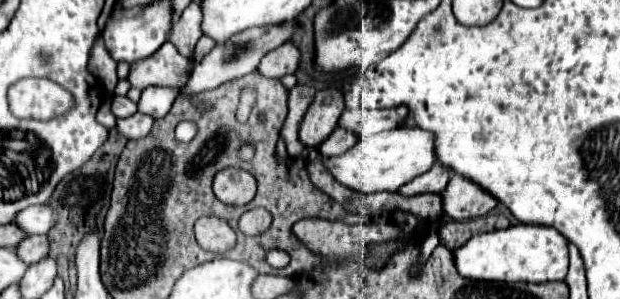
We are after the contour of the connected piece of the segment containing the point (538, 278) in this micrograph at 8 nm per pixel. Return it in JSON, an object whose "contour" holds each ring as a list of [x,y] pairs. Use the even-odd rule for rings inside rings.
{"contour":[[[514,225],[502,231],[474,235],[452,253],[456,271],[466,279],[478,281],[546,283],[564,280],[568,271],[568,239],[554,227],[542,225]]]}

